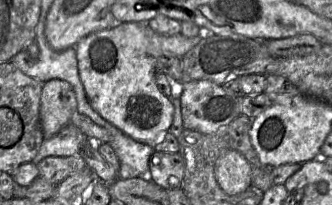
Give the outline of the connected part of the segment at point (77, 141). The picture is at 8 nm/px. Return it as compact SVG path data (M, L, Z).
M69 123L54 136L44 139L32 162L38 165L47 157L80 154L81 147L87 139L88 137L77 126Z

